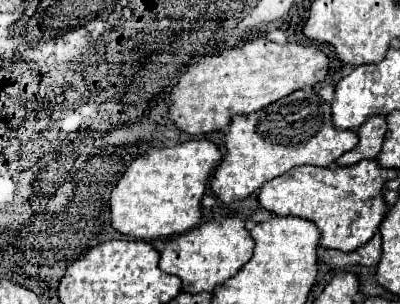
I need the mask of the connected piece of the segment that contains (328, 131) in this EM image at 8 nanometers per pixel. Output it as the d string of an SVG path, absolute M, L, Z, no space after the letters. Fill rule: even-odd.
M304 88L304 90L296 90L294 94L276 100L274 104L246 114L246 116L234 116L230 120L230 130L226 132L226 156L220 160L218 168L214 170L214 176L210 180L210 188L212 192L218 196L218 200L222 200L224 204L236 202L236 200L244 200L246 196L250 196L252 192L260 190L260 186L296 166L328 166L332 164L336 158L340 158L344 152L352 150L358 144L358 136L354 130L336 130L332 126L332 116L330 116L330 104L324 102L316 92L312 92L312 88Z

